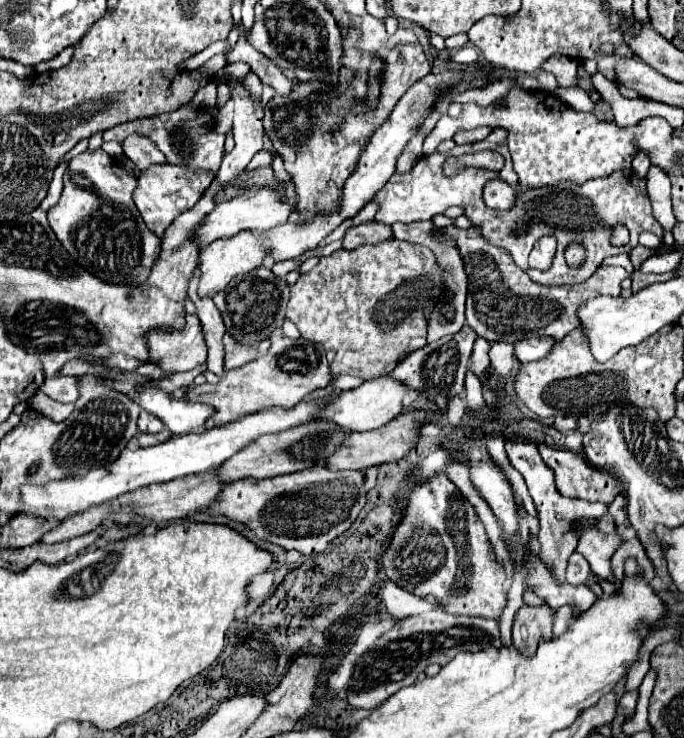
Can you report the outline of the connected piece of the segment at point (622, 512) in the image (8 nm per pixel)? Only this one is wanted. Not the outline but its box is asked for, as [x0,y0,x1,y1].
[608,496,628,526]

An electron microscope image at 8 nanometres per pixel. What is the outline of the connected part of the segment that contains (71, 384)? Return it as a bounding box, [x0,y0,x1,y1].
[40,376,80,404]

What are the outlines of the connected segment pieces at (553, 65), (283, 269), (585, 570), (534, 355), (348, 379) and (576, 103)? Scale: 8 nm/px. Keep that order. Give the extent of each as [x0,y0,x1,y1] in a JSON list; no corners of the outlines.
[[544,56,578,86],[272,260,301,278],[566,552,592,586],[516,336,556,364],[333,375,365,390],[555,86,597,112]]

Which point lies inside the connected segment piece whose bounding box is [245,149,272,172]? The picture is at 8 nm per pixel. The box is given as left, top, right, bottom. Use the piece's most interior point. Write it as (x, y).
(263, 158)

